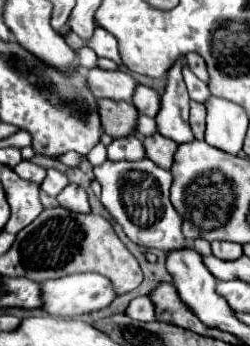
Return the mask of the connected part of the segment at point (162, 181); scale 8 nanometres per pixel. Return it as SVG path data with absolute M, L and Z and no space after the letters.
M149 158L137 162L111 162L93 168L95 180L101 184L101 202L111 212L111 216L123 226L125 234L139 246L155 248L163 252L175 252L181 248L191 248L191 242L181 232L181 216L175 212L169 200L171 172L163 170Z

